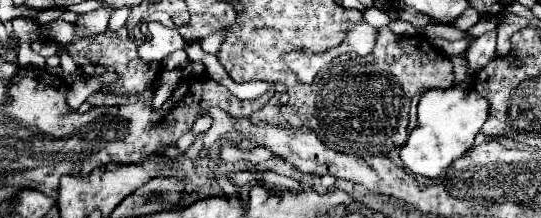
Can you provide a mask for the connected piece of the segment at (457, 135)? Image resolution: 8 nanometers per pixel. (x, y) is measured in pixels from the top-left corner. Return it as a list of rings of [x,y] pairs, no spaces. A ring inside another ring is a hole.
[[[471,78],[461,86],[447,90],[429,90],[419,100],[419,124],[411,130],[407,142],[401,146],[401,162],[411,168],[413,174],[437,178],[447,166],[451,166],[459,156],[463,156],[489,114],[489,104],[483,96],[471,88]]]

